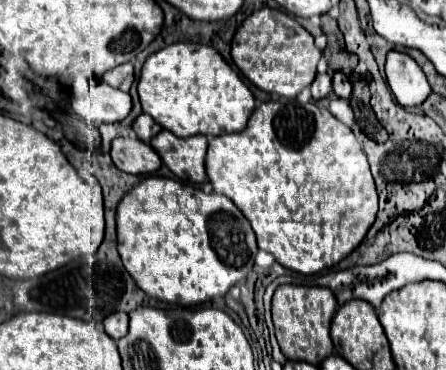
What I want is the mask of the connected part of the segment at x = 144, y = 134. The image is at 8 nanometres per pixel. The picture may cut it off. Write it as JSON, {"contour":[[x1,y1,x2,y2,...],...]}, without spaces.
{"contour":[[140,113,136,119,134,119,134,123,132,123,132,129,134,129,134,133,138,135,138,139,142,139,142,141,150,141,154,135,158,135,160,133,160,125,150,117,150,115,146,115,146,113]]}

